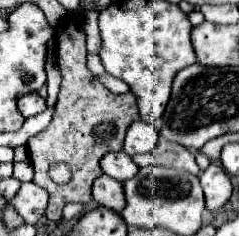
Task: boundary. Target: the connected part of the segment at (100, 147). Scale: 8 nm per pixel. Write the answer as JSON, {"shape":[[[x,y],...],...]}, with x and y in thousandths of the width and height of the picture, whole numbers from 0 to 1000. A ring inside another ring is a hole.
{"shape":[[[280,76],[238,119],[238,263],[255,297],[255,381],[230,449],[222,508],[188,551],[121,585],[121,686],[146,720],[146,780],[205,814],[205,932],[259,932],[264,873],[289,856],[381,856],[381,780],[431,729],[414,712],[414,678],[456,644],[456,610],[515,619],[515,585],[531,542],[582,508],[582,466],[548,390],[531,398],[464,398],[406,322],[389,322],[356,271],[356,144],[339,136],[331,76]],[[230,686],[280,686],[305,720],[305,754],[289,780],[230,780],[197,720]]]}

